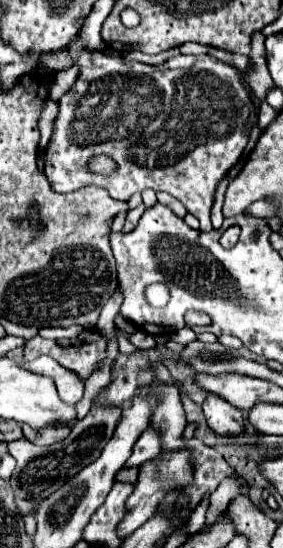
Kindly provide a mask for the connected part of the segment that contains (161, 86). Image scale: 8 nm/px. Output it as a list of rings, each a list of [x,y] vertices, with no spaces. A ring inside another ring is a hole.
[[[83,49],[75,63],[79,77],[57,101],[57,131],[53,129],[45,149],[45,177],[51,189],[55,193],[69,193],[85,185],[99,185],[117,201],[129,201],[133,193],[143,193],[145,189],[167,191],[199,219],[201,231],[211,231],[209,213],[215,189],[229,169],[239,163],[249,141],[249,131],[255,125],[257,107],[253,95],[241,85],[239,71],[209,55],[177,55],[161,65],[145,65],[105,55],[99,49]],[[97,155],[111,157],[117,169],[111,175],[93,173],[89,159]]]

